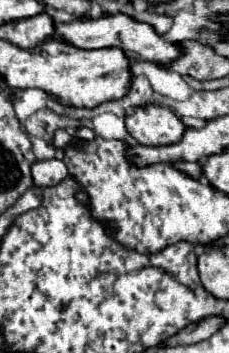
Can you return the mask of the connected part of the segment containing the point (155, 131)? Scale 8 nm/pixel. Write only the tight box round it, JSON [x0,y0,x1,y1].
[125,105,185,145]

